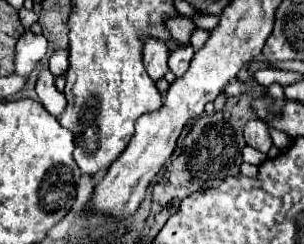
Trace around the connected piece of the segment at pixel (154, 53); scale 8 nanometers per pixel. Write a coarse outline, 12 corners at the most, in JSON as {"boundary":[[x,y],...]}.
{"boundary":[[144,37],[144,67],[156,81],[168,71],[168,47]]}

